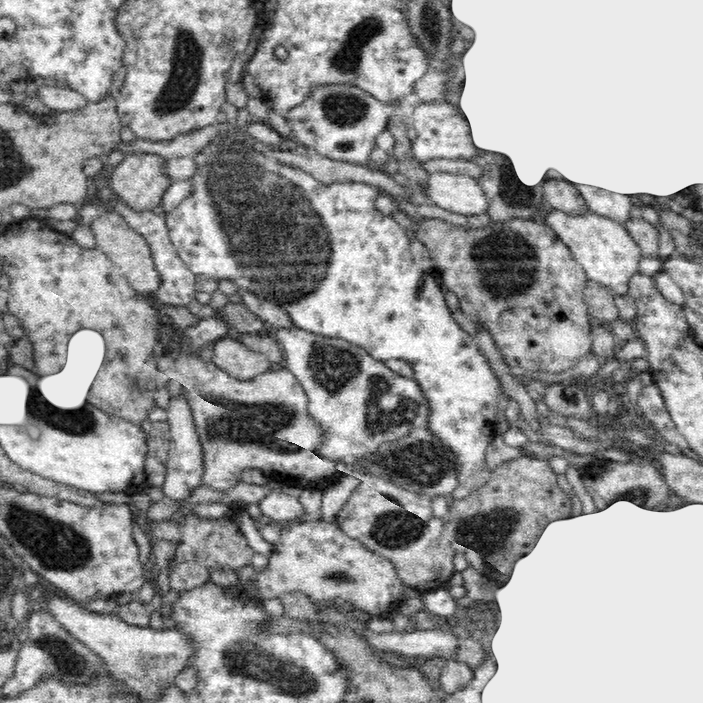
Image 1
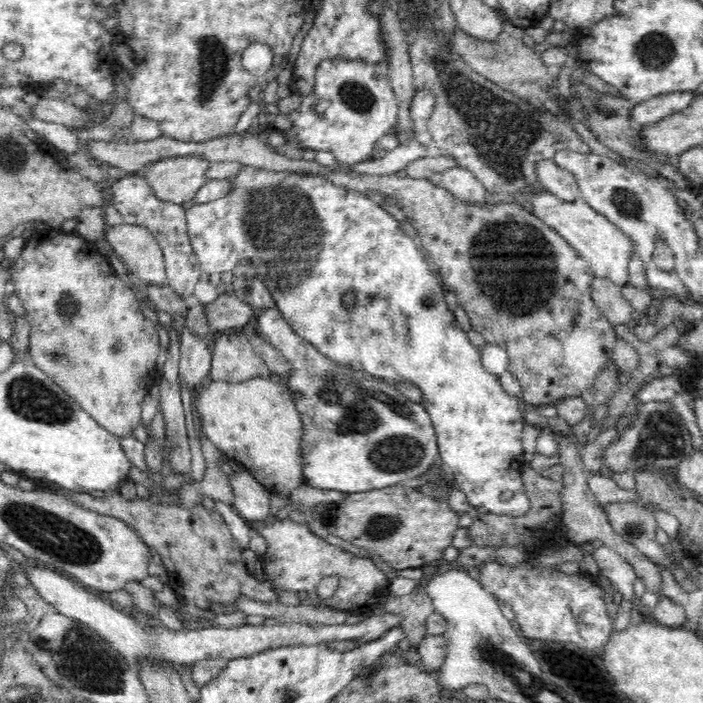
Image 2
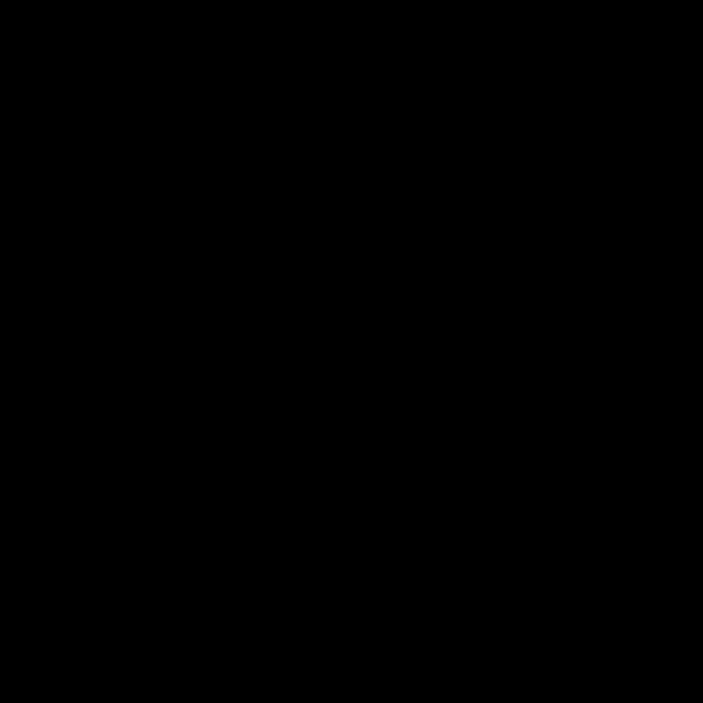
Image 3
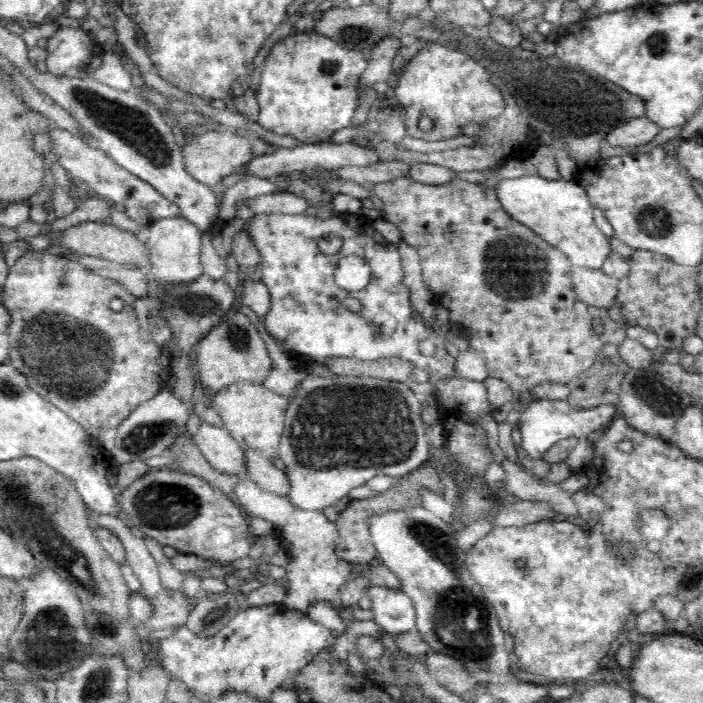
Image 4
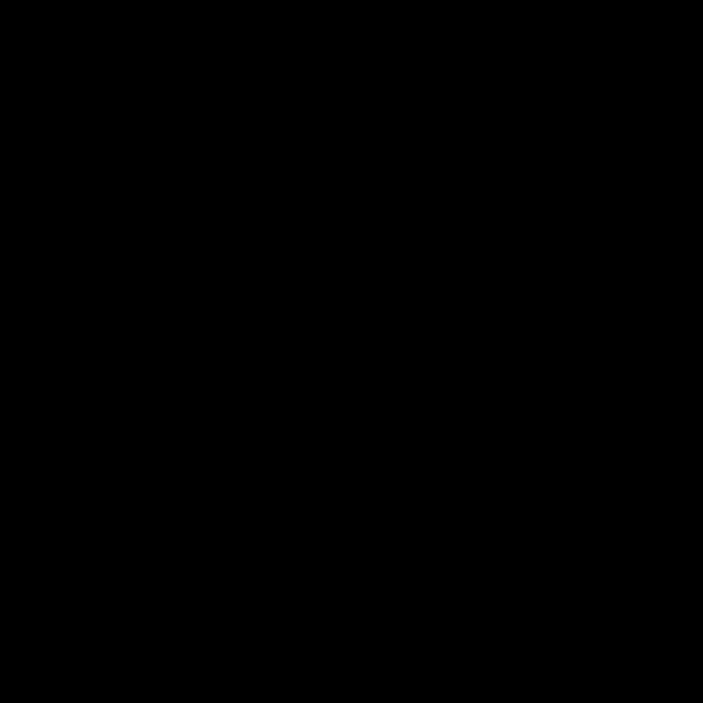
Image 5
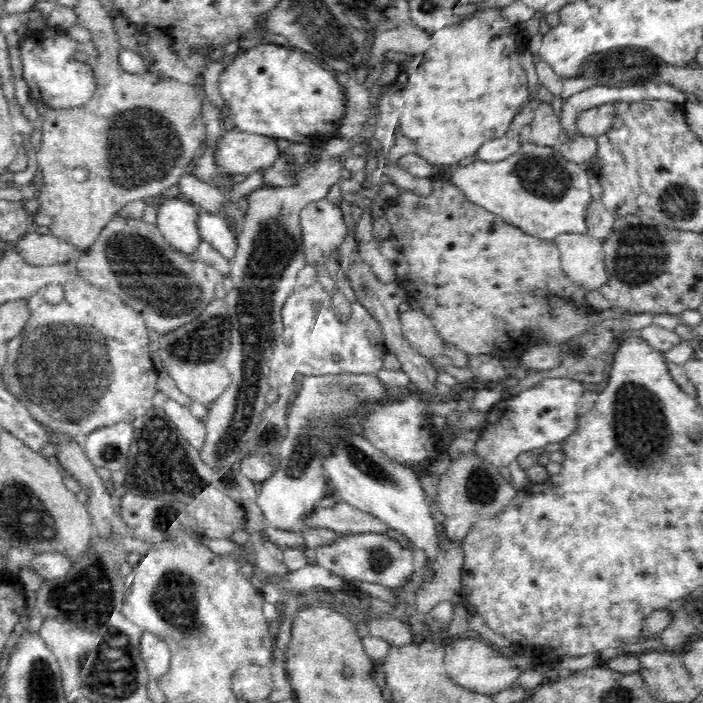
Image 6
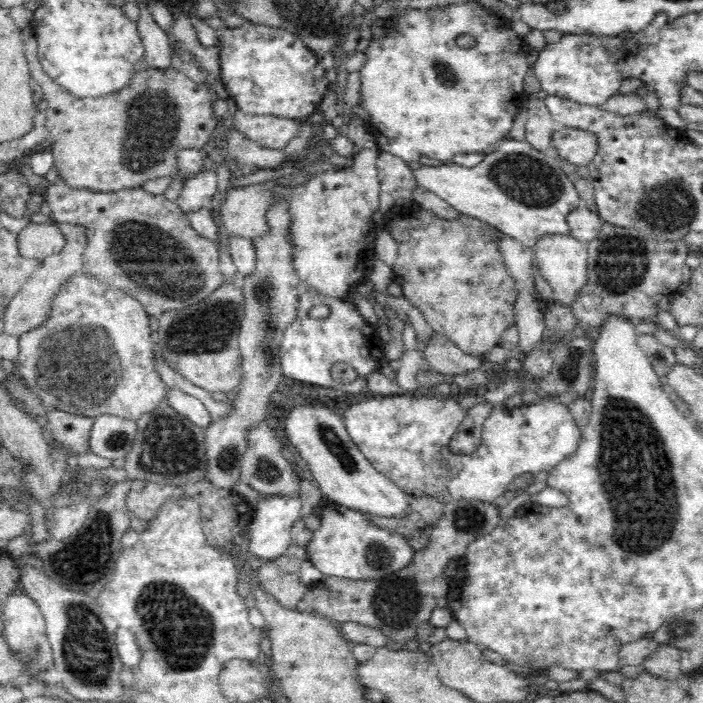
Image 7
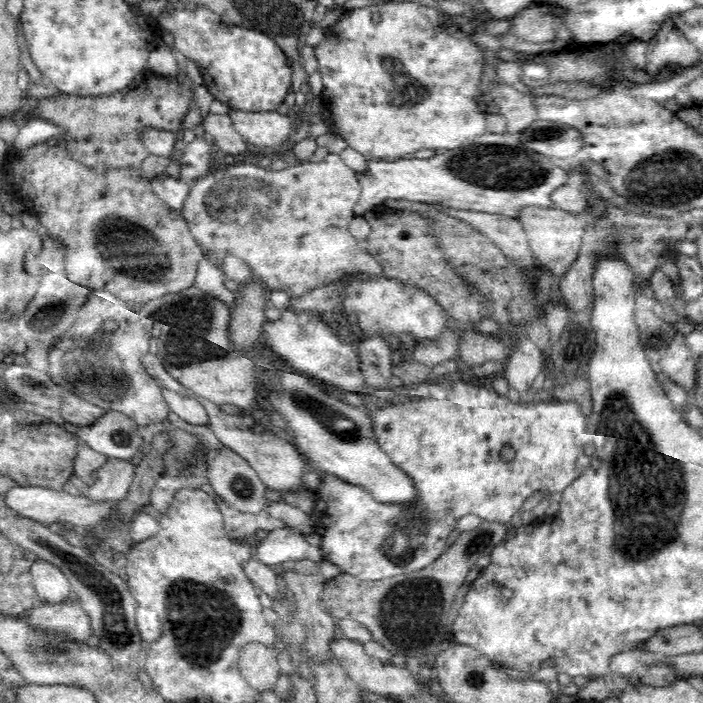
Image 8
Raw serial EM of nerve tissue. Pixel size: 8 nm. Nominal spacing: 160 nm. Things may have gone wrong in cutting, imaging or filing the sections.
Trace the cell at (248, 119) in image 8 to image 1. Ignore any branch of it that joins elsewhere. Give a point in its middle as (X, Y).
(138, 180)

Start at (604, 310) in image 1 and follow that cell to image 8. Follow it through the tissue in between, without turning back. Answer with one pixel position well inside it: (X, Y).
(555, 232)

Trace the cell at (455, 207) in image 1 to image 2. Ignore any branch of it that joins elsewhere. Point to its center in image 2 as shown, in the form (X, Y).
(459, 181)

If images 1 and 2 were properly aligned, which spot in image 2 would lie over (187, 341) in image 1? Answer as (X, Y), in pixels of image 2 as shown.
(195, 348)

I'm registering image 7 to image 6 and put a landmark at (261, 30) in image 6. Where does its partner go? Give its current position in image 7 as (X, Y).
(264, 17)

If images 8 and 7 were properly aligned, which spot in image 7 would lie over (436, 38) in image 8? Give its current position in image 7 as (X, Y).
(483, 28)

